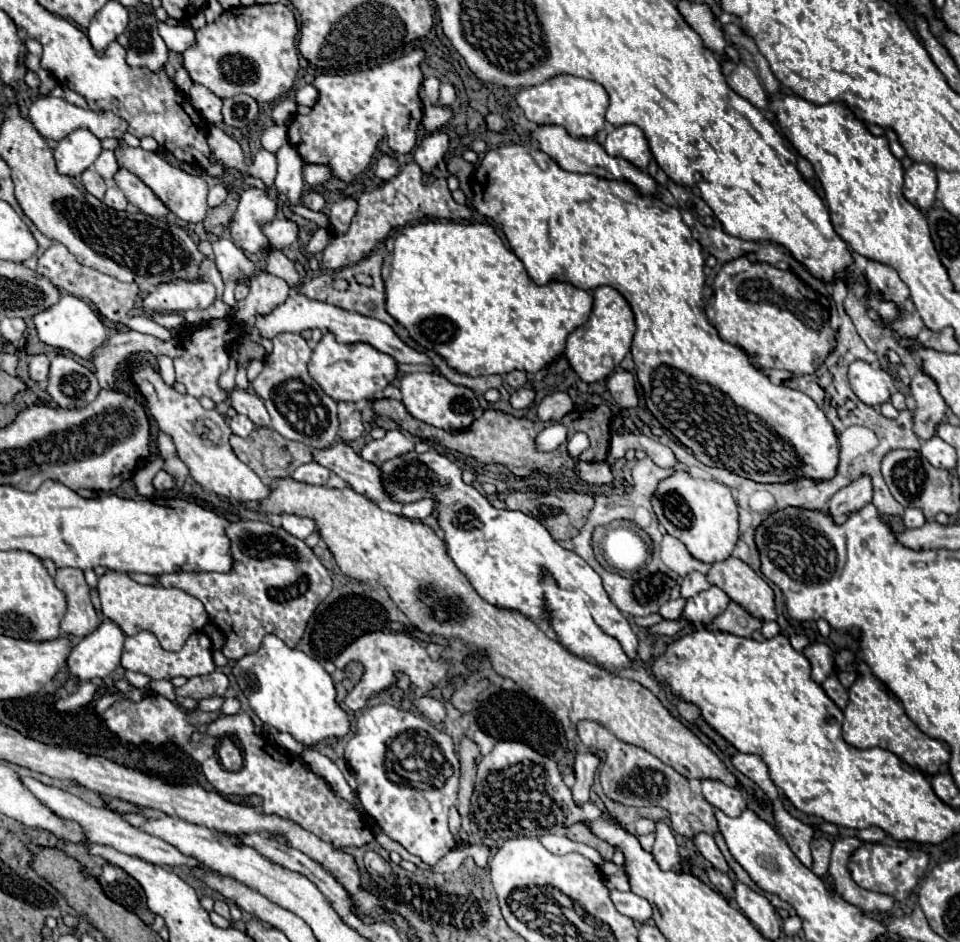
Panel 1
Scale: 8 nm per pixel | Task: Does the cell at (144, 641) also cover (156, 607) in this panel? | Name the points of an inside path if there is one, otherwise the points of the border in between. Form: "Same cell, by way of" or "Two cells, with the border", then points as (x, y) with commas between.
Two cells, with the border (127, 636), (137, 635), (140, 631), (151, 631), (156, 635), (164, 649), (176, 652), (182, 649), (188, 637), (194, 631), (202, 630)

